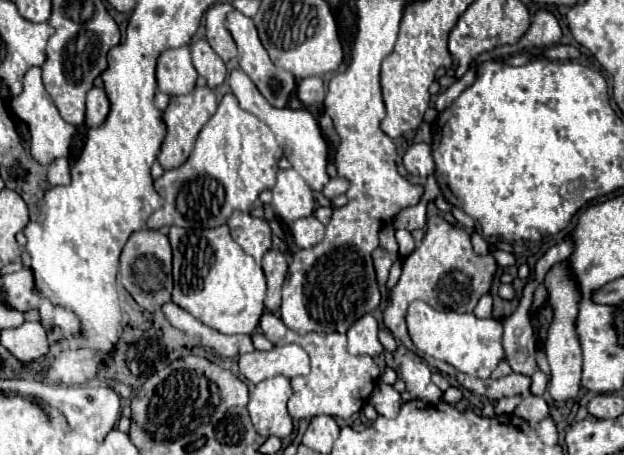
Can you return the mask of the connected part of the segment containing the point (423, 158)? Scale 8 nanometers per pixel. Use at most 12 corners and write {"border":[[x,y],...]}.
{"border":[[411,145],[403,165],[411,179],[425,181],[433,173],[431,147]]}

